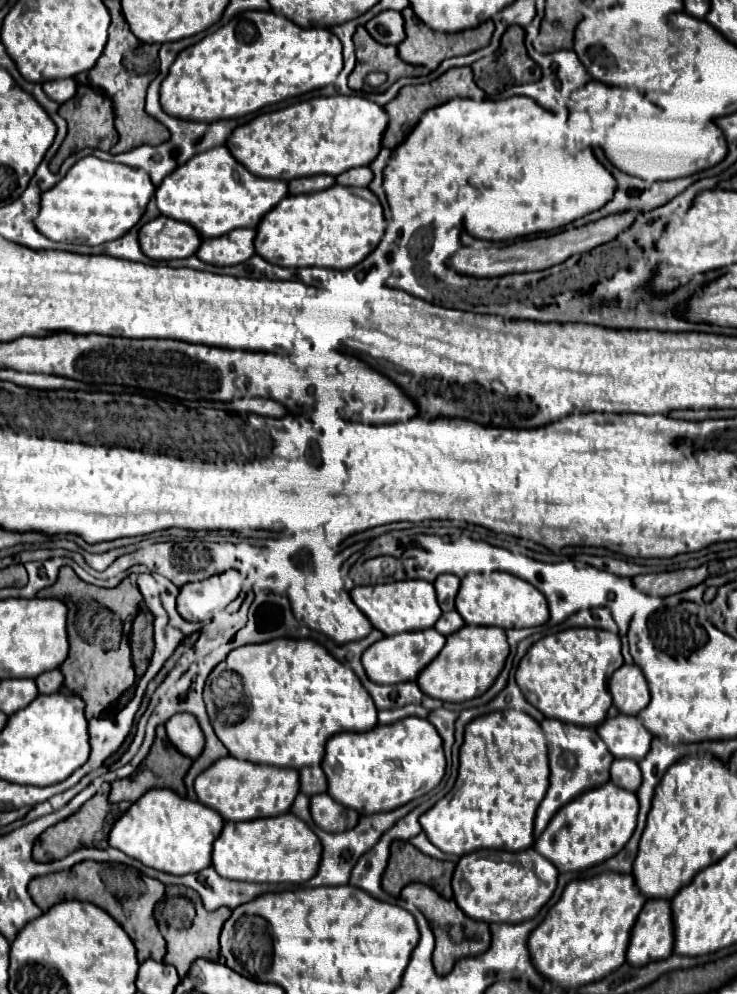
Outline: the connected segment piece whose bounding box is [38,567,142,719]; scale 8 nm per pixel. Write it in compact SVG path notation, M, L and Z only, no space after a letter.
M62 567L58 581L42 591L38 597L60 597L72 603L68 617L70 653L58 667L64 675L64 687L86 703L86 719L100 717L126 689L134 685L134 667L130 655L130 627L138 613L142 595L136 587L138 575L128 575L114 589L102 589L84 583L70 567Z

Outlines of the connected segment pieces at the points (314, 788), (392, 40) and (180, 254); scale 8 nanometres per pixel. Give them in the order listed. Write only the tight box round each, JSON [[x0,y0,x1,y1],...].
[[300,767,326,797],[366,11,404,45],[138,215,202,261]]

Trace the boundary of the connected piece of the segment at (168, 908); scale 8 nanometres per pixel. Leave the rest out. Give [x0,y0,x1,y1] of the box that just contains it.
[158,885,230,977]

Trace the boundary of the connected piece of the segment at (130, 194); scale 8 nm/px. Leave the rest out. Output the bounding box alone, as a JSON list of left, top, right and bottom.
[36,157,154,245]

